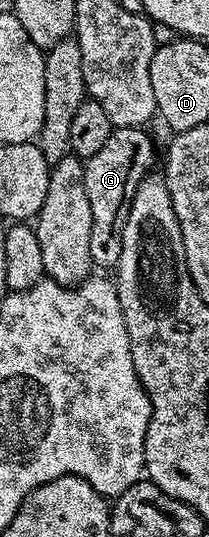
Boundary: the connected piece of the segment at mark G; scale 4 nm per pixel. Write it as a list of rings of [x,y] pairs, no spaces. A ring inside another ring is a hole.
[[[143,127],[113,128],[110,138],[102,142],[98,154],[84,160],[86,198],[90,198],[90,214],[94,222],[90,226],[90,258],[97,269],[115,269],[122,254],[122,230],[126,230],[126,218],[138,186],[153,171],[156,148]]]

